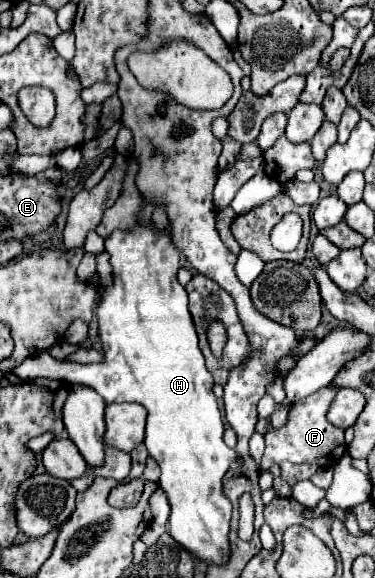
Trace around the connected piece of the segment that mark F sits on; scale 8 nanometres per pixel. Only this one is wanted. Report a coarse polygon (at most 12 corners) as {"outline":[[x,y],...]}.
{"outline":[[333,384],[265,434],[269,462],[333,466],[347,450],[327,418]]}

